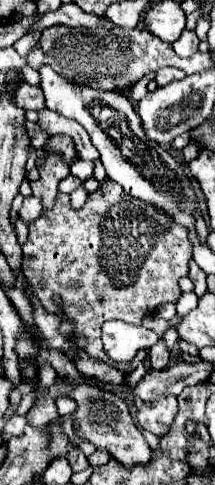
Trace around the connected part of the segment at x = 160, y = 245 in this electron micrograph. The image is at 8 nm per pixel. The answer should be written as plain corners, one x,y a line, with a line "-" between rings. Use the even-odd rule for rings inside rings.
105,177
105,185
91,193
79,211
71,207
69,195
59,193
55,205
29,223
29,237
23,243
23,275
43,309
49,313
61,311
61,319
73,323
73,335
87,337
85,351
103,363
111,363
109,355
105,355
105,349
101,347
101,325
109,319
141,325
143,317
151,315
159,305
177,303
183,293
179,279
187,275
191,251
193,245
185,225
175,223
171,215
151,203
131,197
119,183
-
53,297
61,297
61,301
55,303

